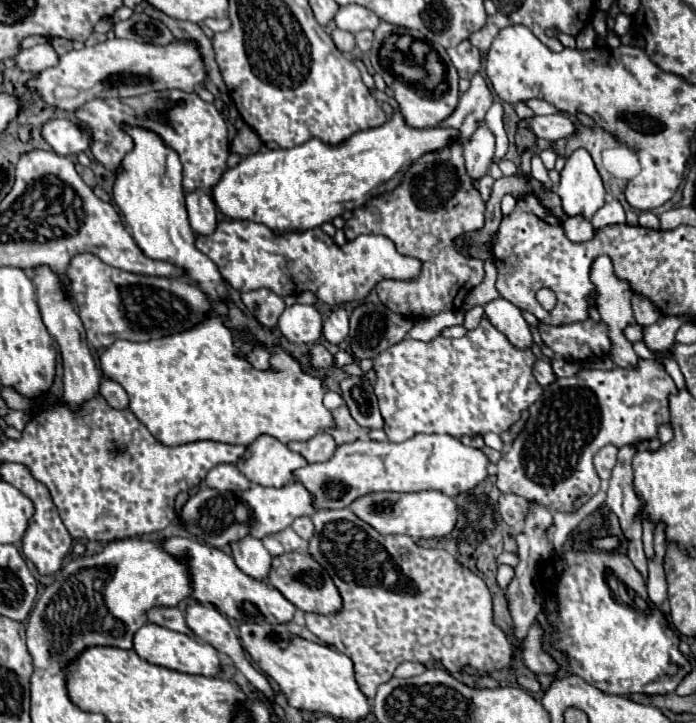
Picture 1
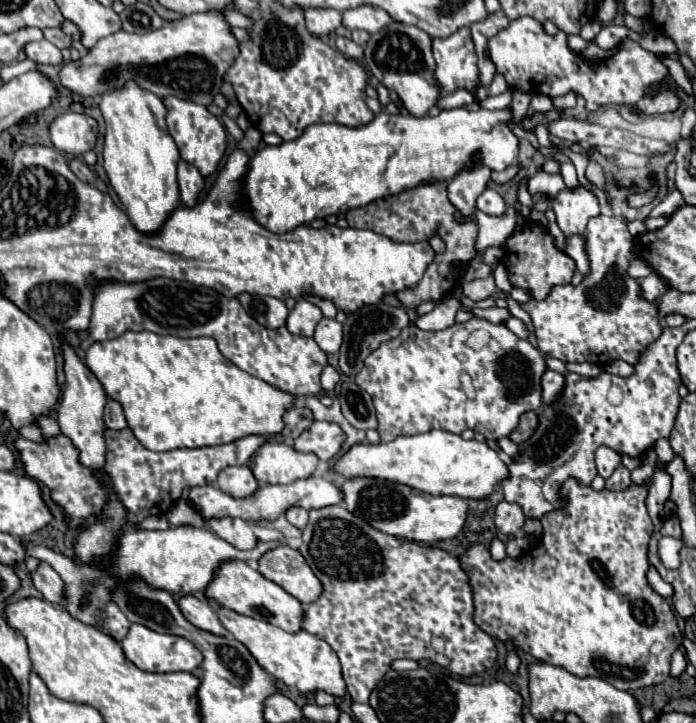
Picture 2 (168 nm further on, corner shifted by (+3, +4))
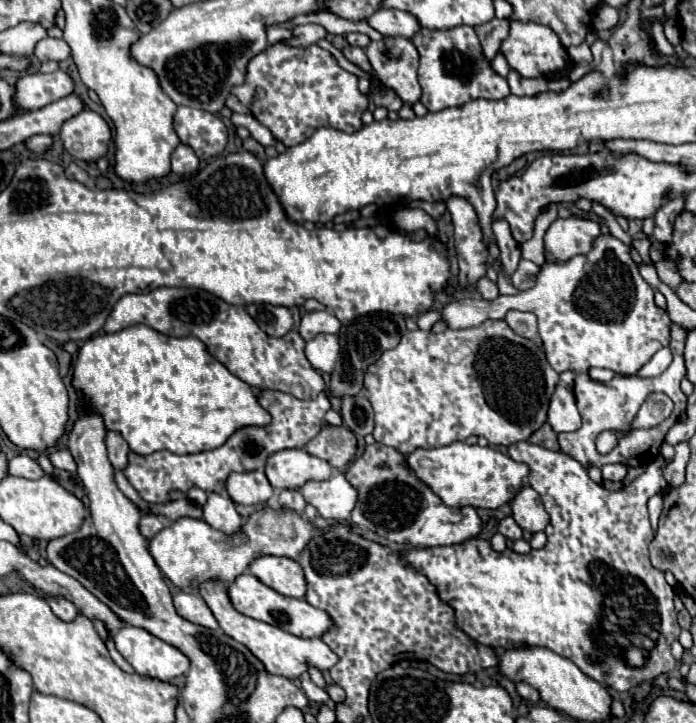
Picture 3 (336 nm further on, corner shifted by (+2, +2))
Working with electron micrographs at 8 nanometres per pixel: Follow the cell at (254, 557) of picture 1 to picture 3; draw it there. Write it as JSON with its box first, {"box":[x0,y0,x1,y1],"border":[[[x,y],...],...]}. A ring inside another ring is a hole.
{"box":[202,493,242,533],"border":[[[208,493],[208,499],[206,499],[206,505],[202,507],[202,511],[204,511],[202,519],[210,527],[214,527],[222,533],[236,533],[236,529],[240,529],[240,525],[242,525],[242,519],[236,513],[234,501],[230,497],[222,497],[218,493]]]}

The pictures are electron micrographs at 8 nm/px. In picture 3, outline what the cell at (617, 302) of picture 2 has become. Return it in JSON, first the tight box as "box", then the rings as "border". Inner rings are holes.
{"box":[440,235,672,375],"border":[[[600,235],[594,241],[594,247],[590,253],[572,257],[566,263],[552,263],[552,265],[546,263],[532,289],[518,291],[516,295],[498,295],[492,301],[472,299],[472,297],[452,301],[440,309],[442,321],[450,329],[466,329],[466,327],[476,327],[484,323],[484,319],[488,317],[504,319],[504,313],[508,309],[532,311],[538,317],[538,331],[544,343],[548,363],[556,373],[564,373],[564,371],[588,373],[592,367],[604,367],[614,371],[616,375],[634,375],[642,369],[644,363],[650,361],[650,357],[660,347],[666,347],[670,343],[672,321],[668,313],[654,303],[654,291],[638,273],[638,267],[632,261],[628,251],[630,249],[616,237]]]}

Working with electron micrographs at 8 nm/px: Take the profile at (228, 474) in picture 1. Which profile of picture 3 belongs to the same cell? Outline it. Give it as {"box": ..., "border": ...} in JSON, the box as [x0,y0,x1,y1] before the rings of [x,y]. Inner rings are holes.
{"box":[226,471,274,505],"border":[[[260,471],[232,473],[226,481],[226,489],[228,489],[228,495],[232,497],[232,501],[240,503],[240,505],[266,503],[274,493],[268,477]]]}

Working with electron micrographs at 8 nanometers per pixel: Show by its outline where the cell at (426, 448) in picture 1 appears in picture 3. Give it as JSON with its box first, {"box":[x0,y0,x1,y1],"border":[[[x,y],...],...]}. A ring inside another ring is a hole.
{"box":[408,443,530,509],"border":[[[452,443],[438,449],[416,449],[408,457],[410,469],[444,501],[448,507],[474,507],[474,509],[498,509],[510,503],[524,487],[530,473],[526,463],[518,463],[508,455],[480,445]]]}

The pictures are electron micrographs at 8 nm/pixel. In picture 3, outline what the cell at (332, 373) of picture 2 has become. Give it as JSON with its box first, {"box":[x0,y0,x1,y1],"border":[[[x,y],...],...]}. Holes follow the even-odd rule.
{"box":[124,389,330,503],"border":[[[262,389],[256,395],[256,399],[262,407],[268,407],[266,411],[270,411],[272,421],[266,427],[256,427],[256,425],[242,427],[242,429],[234,431],[222,447],[194,453],[194,455],[176,455],[172,451],[156,451],[152,455],[130,453],[128,469],[124,469],[126,479],[138,491],[138,495],[148,503],[164,503],[170,499],[172,491],[188,491],[192,487],[200,487],[202,491],[212,493],[212,491],[216,491],[216,485],[222,485],[222,491],[224,491],[226,489],[224,483],[230,473],[234,473],[234,471],[246,473],[246,471],[262,469],[266,465],[266,459],[272,453],[278,453],[284,449],[292,449],[292,447],[304,449],[306,443],[312,437],[316,437],[318,431],[322,429],[324,413],[330,409],[330,399],[324,393],[316,399],[302,401],[302,399],[292,397],[290,393]],[[298,407],[300,407],[300,413],[296,411]],[[298,415],[300,415],[300,423],[298,423]]]}

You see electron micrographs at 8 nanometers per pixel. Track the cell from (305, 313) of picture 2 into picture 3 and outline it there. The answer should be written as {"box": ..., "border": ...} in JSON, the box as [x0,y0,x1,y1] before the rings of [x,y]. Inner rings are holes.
{"box":[300,311,340,341],"border":[[[328,311],[306,313],[300,321],[300,335],[304,341],[310,341],[320,333],[338,333],[338,329],[340,329],[340,321]]]}

